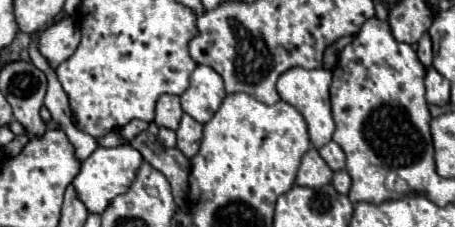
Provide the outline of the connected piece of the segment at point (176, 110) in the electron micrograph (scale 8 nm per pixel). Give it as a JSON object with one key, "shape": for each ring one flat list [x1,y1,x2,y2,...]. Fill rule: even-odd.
{"shape":[[171,94,159,96,157,108,155,108,155,124,157,126,177,130,181,116,183,116,183,108,179,104,179,96,171,96]]}

